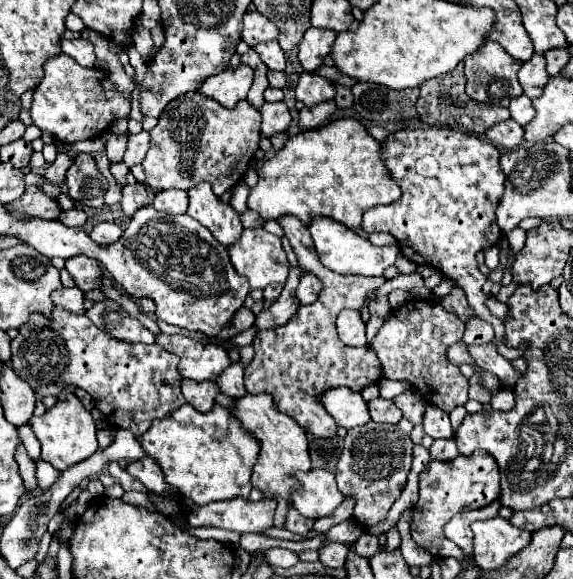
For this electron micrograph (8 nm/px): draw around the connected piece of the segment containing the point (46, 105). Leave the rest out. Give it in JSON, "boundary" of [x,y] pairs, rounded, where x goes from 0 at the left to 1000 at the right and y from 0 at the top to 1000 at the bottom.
{"boundary":[[[103,93],[79,111],[79,131],[58,155],[58,214],[103,245],[134,245],[176,235],[201,204],[225,200],[225,176],[173,117],[145,117],[124,97]]]}

